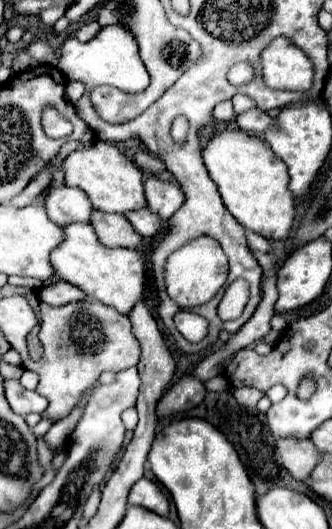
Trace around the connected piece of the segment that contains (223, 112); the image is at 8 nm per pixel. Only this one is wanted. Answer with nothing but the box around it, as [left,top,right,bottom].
[213,100,233,122]

